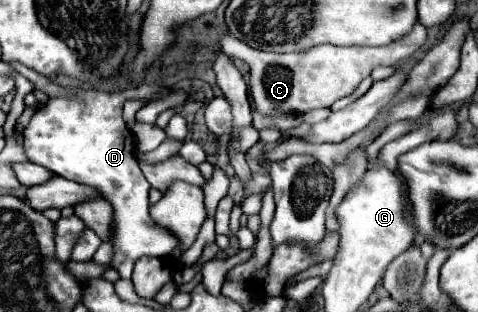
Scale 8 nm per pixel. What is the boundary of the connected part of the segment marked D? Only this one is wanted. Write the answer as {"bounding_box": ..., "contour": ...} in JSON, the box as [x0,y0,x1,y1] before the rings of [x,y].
{"bounding_box":[25,84,177,280],"contour":[[[145,84],[135,90],[101,92],[101,90],[73,90],[77,98],[51,98],[49,104],[39,106],[25,128],[25,154],[31,162],[49,168],[67,180],[97,188],[101,198],[113,206],[111,220],[111,268],[123,279],[130,280],[135,262],[141,256],[167,256],[177,240],[163,228],[153,224],[149,216],[149,182],[145,180],[133,146],[133,134],[125,128],[121,118],[123,102],[129,98],[151,98],[161,92],[161,86]]]}

